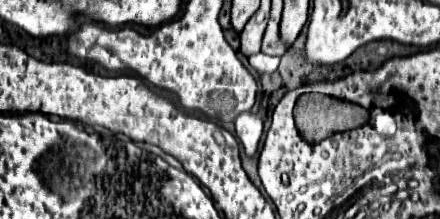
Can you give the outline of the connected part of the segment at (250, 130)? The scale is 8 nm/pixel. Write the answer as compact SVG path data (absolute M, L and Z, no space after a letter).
M250 111L242 113L236 119L236 137L244 145L246 155L252 157L258 149L260 137L262 137L262 119L260 119L260 115L252 115Z

